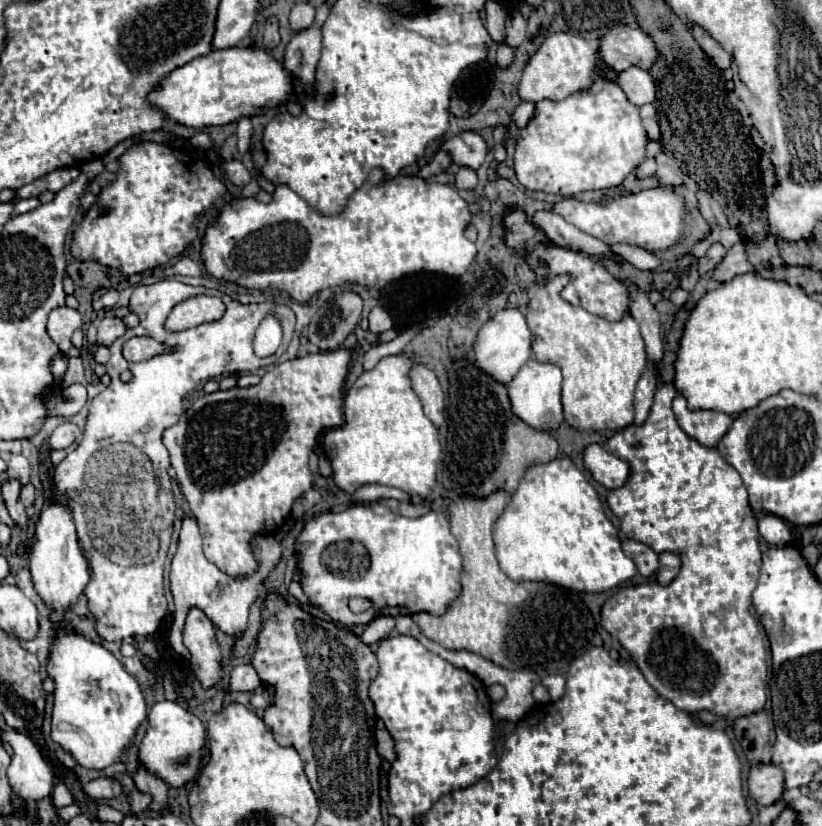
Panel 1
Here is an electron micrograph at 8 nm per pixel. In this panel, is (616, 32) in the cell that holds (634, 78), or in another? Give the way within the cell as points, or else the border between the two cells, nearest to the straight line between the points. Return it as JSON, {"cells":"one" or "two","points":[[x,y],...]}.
{"cells":"two","points":[[617,73],[621,71],[626,71],[627,69],[629,69],[629,67],[634,66],[640,67],[641,69],[649,70]]}

